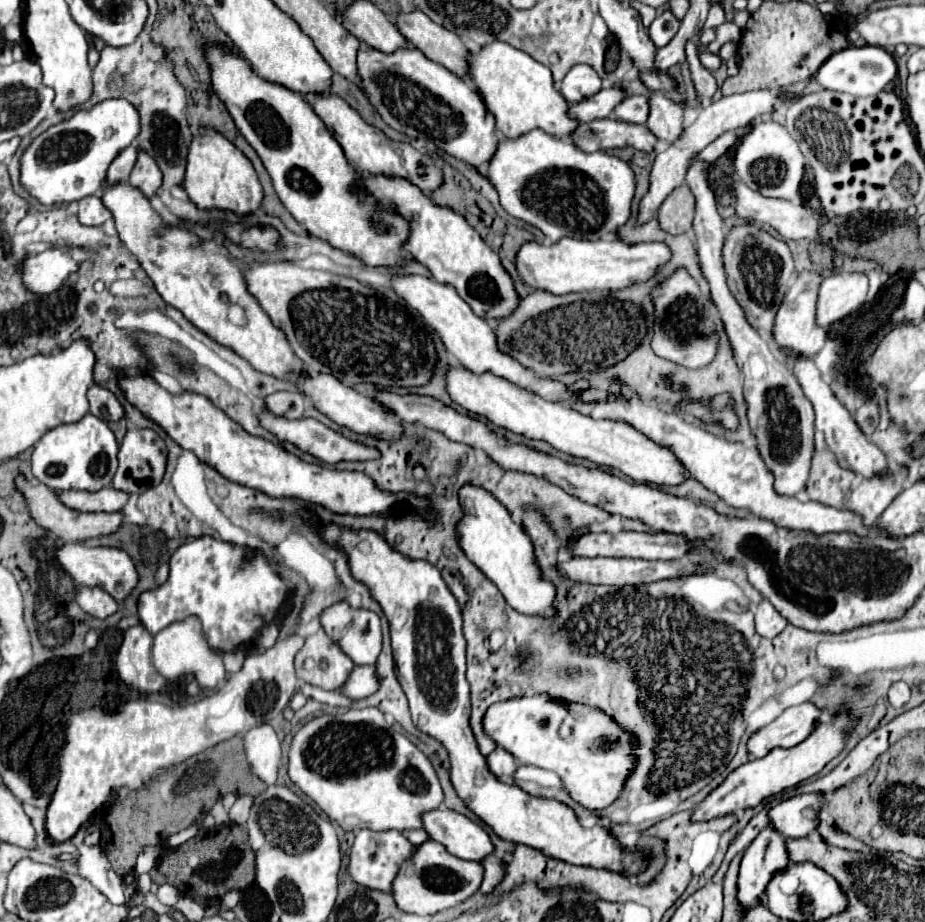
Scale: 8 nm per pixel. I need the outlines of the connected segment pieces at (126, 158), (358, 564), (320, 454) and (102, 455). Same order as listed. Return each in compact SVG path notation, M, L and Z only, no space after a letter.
M129 146L125 148L109 166L107 170L107 184L109 186L115 186L115 184L123 184L129 180L129 174L135 166L135 160L137 160L137 148L135 146Z
M315 516L309 518L315 522L323 542L347 556L353 578L365 584L373 600L383 608L391 628L395 672L407 694L413 722L421 732L433 736L447 748L451 758L451 782L459 798L503 840L537 848L543 854L569 864L609 868L625 872L627 876L641 872L645 868L641 854L623 850L619 840L603 826L583 828L569 806L557 800L529 796L521 788L495 780L495 776L487 772L487 760L479 752L469 726L471 702L469 682L465 680L467 642L463 636L463 616L455 596L439 576L439 570L427 560L411 560L409 556L395 552L395 548L391 548L377 532L341 528L333 522L319 524Z
M261 406L259 412L259 422L263 424L263 428L267 428L271 434L275 434L279 438L279 442L291 442L295 444L299 450L313 454L315 458L327 462L327 464L337 464L341 460L373 460L375 456L379 456L379 450L367 444L361 444L357 440L349 440L343 434L327 428L325 424L321 424L319 420L313 418L299 418L299 420L287 420L281 416L275 416L273 412L267 412L265 406Z
M93 414L83 416L75 424L61 424L49 430L33 446L33 476L51 490L101 490L111 486L111 478L117 470L119 444L107 422Z

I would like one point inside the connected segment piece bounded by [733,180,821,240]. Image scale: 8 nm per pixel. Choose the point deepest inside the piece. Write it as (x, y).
(793, 222)

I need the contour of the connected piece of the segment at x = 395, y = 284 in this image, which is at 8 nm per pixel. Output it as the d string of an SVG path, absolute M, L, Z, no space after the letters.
M393 274L389 278L389 284L391 284L391 288L395 290L397 296L401 296L413 310L417 310L423 316L425 324L429 324L439 334L439 338L443 340L447 352L467 370L477 372L477 374L491 370L493 374L543 396L545 400L569 402L573 398L573 394L567 390L565 384L555 382L551 378L541 378L535 372L523 368L511 356L499 352L493 328L483 318L479 318L469 308L469 304L455 292L455 288L451 288L449 284L439 284L439 282L435 282L431 278L425 278L425 276L419 276L419 274Z

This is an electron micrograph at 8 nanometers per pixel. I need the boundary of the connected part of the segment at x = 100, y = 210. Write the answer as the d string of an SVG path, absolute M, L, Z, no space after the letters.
M85 196L79 202L77 218L83 226L101 226L105 220L111 218L111 212L105 208L103 200L99 196Z

